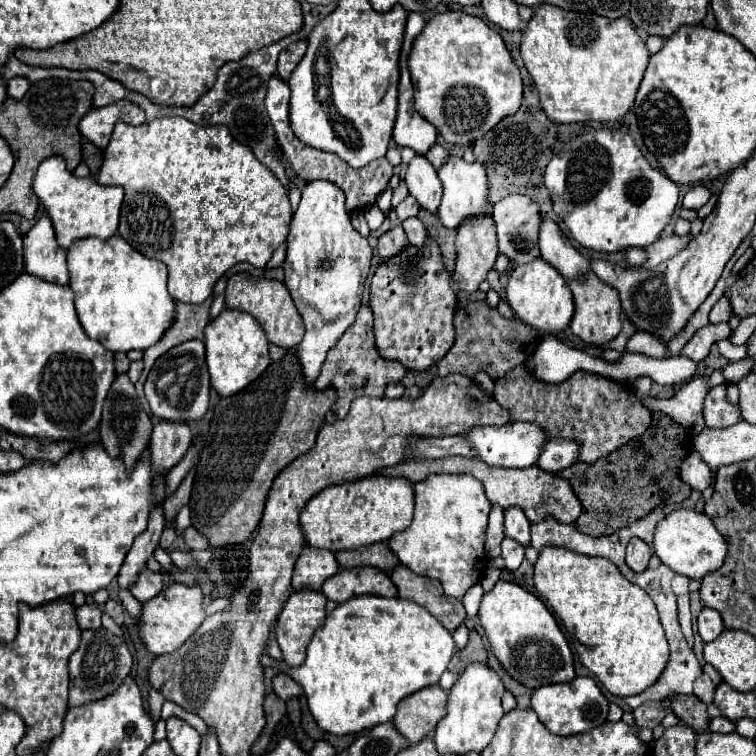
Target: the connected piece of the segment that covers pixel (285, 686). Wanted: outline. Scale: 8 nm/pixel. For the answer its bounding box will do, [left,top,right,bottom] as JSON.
[273,672,303,700]

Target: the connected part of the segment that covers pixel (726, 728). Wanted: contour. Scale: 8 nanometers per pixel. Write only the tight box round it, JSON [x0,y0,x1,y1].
[709,716,735,734]

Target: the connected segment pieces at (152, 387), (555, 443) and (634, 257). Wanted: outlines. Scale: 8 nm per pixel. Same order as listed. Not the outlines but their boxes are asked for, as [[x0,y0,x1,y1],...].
[[145,340,209,422],[537,438,579,472],[627,248,647,266]]

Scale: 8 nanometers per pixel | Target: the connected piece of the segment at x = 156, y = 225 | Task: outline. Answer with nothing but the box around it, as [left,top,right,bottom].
[95,118,291,304]

